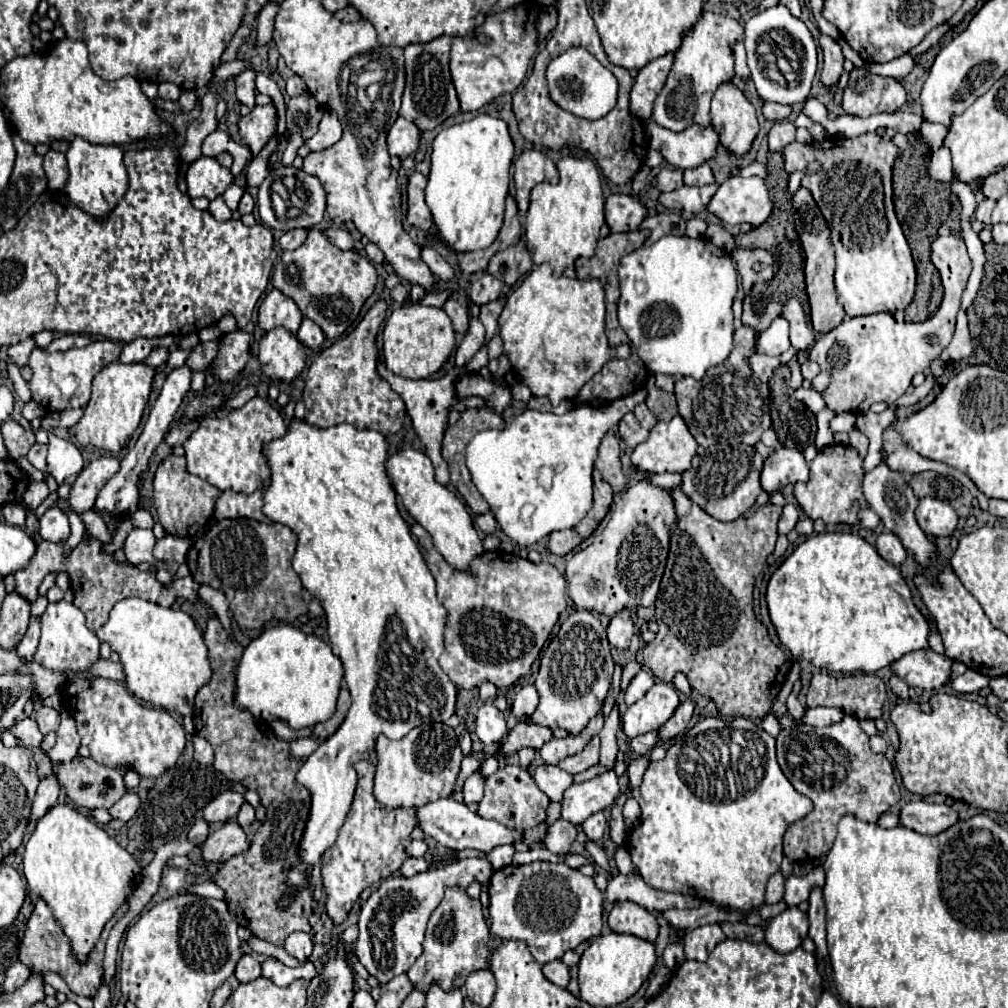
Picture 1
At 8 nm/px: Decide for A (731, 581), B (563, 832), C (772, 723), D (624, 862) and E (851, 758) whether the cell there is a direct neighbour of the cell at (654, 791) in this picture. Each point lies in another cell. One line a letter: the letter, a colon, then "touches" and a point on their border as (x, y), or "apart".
A: touches (738, 716)
B: apart
C: touches (765, 730)
D: touches (630, 857)
E: touches (796, 790)

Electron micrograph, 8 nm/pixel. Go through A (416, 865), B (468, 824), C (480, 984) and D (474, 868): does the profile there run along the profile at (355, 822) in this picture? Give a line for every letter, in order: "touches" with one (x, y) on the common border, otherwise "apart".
A: touches (400, 865)
B: touches (415, 817)
C: apart
D: touches (386, 878)

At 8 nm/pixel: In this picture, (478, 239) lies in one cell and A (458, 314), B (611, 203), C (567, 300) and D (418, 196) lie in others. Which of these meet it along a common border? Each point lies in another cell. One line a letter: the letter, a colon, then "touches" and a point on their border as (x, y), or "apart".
A: apart
B: apart
C: apart
D: touches (426, 202)

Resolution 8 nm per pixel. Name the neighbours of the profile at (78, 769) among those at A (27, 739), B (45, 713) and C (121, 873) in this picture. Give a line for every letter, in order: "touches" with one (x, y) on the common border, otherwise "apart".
A: apart
B: apart
C: touches (74, 806)

